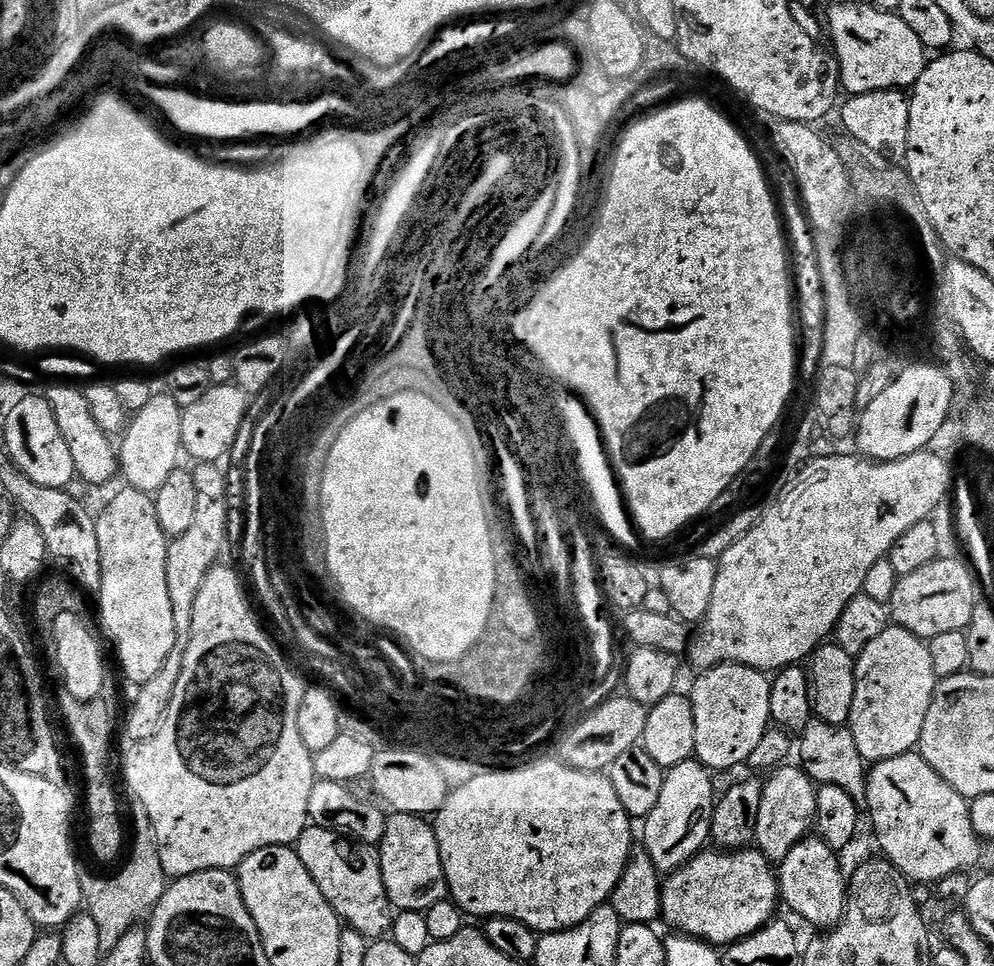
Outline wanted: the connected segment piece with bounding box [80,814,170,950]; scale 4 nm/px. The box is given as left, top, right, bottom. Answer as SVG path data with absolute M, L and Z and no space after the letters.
M143 814L137 816L136 841L133 844L131 841L130 844L132 857L120 873L108 876L112 884L100 884L104 877L100 874L84 874L80 878L84 904L87 912L94 918L94 923L98 925L98 942L104 950L118 946L118 942L122 942L122 934L137 927L151 913L170 883L169 877L162 870L162 858L158 858L158 846L150 818Z

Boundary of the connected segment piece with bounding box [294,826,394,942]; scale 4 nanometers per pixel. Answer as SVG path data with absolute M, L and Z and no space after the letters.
M315 826L305 828L294 847L306 870L310 870L310 878L318 882L318 890L322 890L326 902L330 902L337 916L351 931L372 942L391 933L394 909L382 882L380 858L375 847Z

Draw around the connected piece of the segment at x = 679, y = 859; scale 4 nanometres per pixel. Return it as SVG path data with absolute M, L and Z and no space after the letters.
M693 758L667 769L662 782L662 794L654 810L643 821L643 847L647 848L654 866L661 873L671 874L697 856L709 843L712 834L712 809L716 807L718 792L712 789L713 773Z

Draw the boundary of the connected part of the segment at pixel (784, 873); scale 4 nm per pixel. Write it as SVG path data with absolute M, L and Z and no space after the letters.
M805 838L786 854L786 858L779 861L778 879L780 881L780 894L783 903L788 903L788 908L796 916L801 916L808 924L820 928L816 930L828 930L833 926L839 925L844 919L844 906L848 899L848 890L846 887L846 872L840 869L841 857L832 851L832 847L826 841L819 838Z

